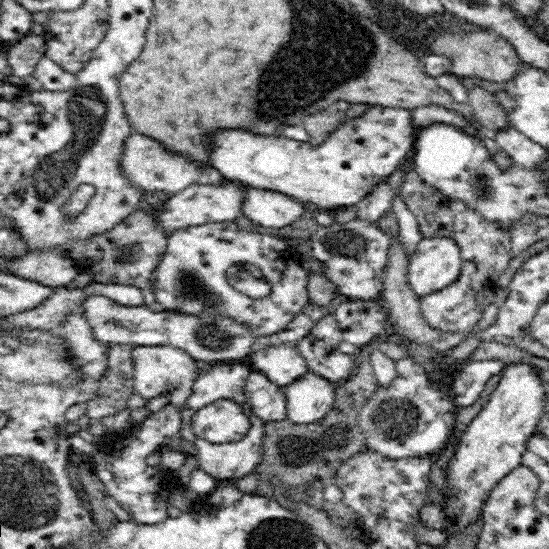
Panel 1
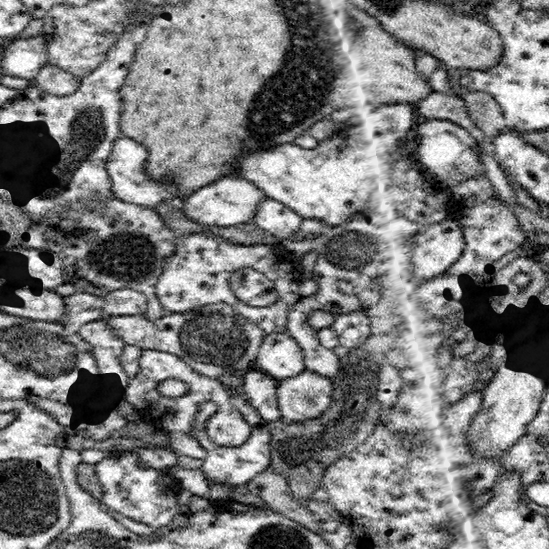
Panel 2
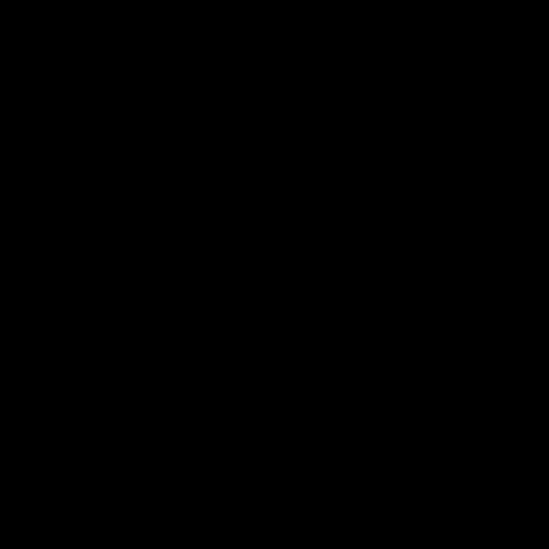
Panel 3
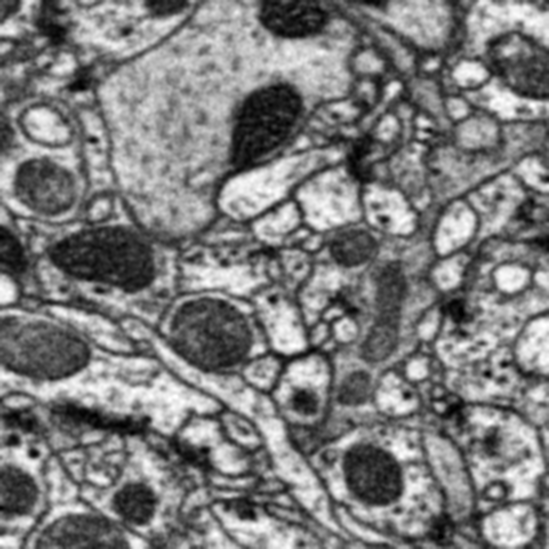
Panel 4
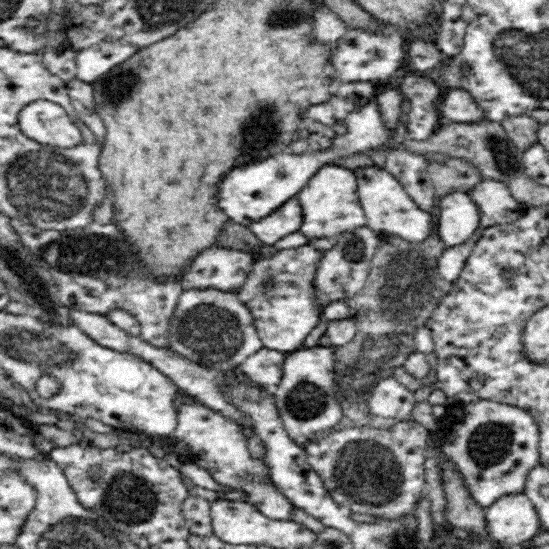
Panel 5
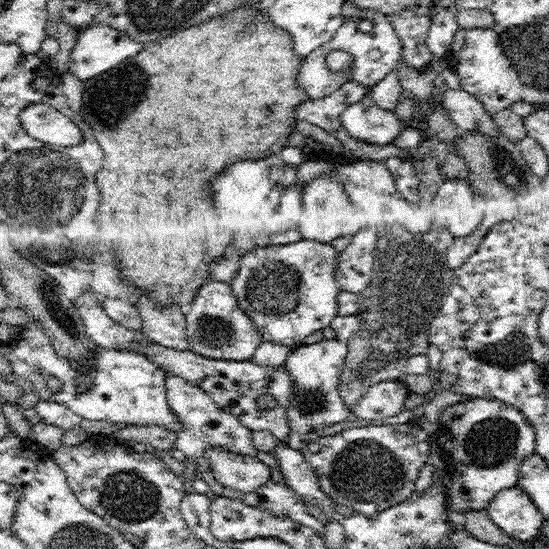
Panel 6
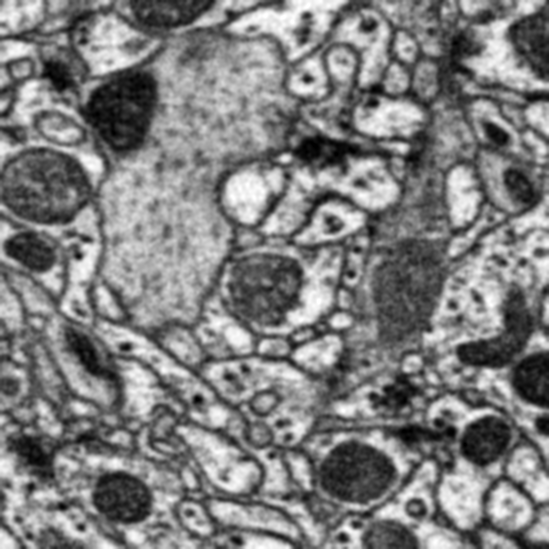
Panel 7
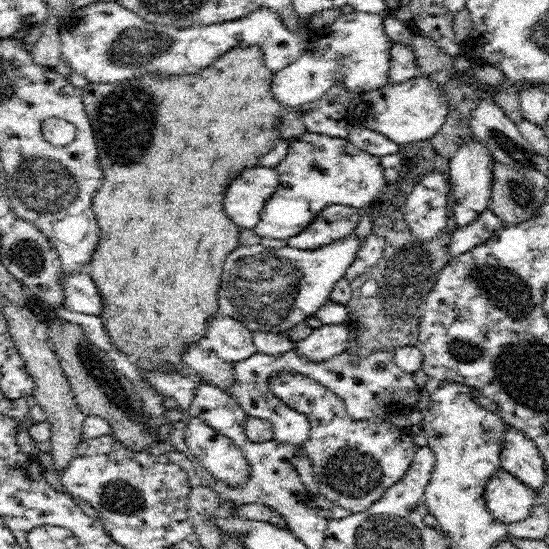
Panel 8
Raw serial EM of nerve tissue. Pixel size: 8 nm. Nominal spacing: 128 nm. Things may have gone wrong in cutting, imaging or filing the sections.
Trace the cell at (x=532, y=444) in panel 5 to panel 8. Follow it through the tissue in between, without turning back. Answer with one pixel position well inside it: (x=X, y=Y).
(x=467, y=440)

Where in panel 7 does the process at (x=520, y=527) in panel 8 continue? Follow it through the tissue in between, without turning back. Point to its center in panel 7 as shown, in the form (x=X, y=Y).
(x=548, y=528)

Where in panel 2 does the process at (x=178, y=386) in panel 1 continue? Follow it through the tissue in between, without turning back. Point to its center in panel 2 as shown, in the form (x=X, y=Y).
(x=171, y=416)

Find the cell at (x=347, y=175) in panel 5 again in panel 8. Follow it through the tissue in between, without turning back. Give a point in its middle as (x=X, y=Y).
(x=336, y=221)

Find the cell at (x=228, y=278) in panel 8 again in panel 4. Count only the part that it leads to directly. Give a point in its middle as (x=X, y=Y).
(x=277, y=309)

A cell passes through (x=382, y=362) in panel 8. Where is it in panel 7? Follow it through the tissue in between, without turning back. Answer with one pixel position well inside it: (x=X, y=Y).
(x=302, y=399)

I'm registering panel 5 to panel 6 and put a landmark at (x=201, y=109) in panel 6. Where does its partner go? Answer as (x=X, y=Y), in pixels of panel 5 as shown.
(x=205, y=108)

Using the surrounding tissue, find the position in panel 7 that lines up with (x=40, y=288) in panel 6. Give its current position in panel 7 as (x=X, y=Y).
(x=36, y=289)

